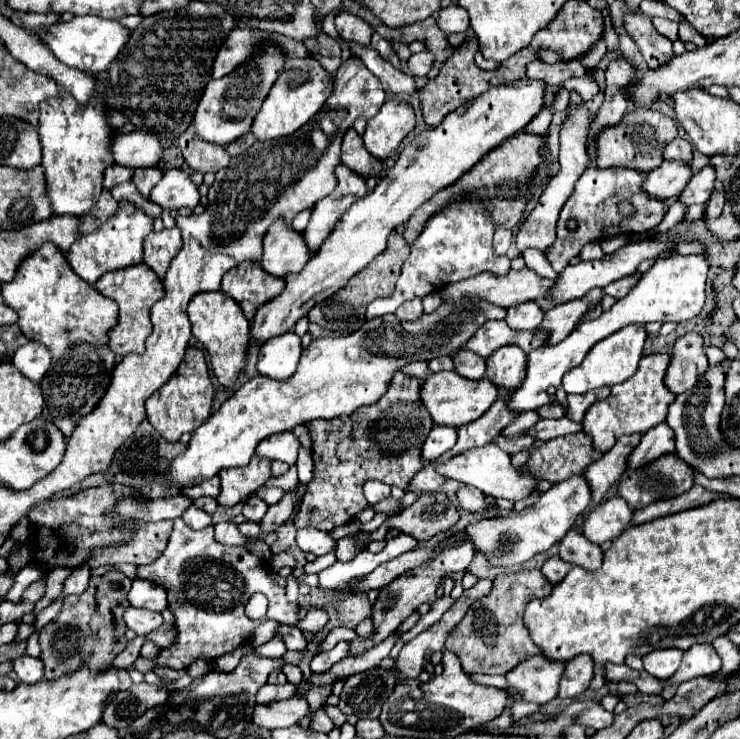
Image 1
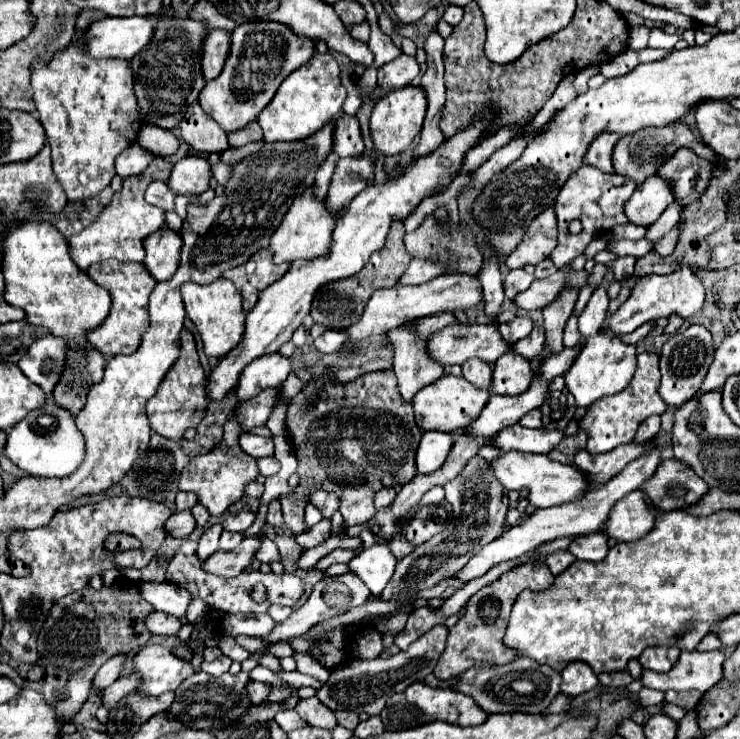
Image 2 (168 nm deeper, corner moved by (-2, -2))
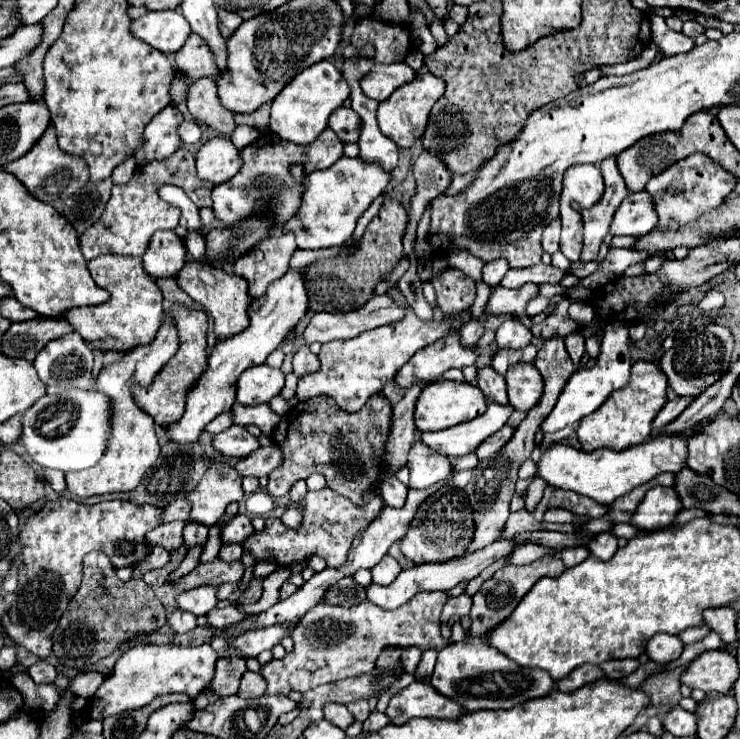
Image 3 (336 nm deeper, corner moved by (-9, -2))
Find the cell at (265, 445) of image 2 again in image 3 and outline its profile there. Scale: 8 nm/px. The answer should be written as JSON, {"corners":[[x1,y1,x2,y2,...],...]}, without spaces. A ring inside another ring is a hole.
{"corners":[[233,425,233,427,213,435,213,447,227,457,241,459,241,457,247,457,249,453,257,451,259,443,257,443,257,437,247,433,243,427]]}

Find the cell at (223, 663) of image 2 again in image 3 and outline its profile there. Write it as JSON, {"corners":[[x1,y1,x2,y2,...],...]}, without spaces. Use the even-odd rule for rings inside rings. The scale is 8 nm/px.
{"corners":[[139,645,125,651,117,661,113,671,105,677,101,687,95,691,95,705,101,709,99,721,123,711,139,709,149,705,155,697,167,693,185,693,195,699,213,679,215,663,219,655,211,645,183,647,183,645],[193,649,199,649,193,651]]}

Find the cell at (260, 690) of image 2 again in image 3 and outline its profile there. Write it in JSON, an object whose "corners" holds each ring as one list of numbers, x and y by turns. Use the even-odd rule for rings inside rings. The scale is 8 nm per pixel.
{"corners":[[245,671,243,677,241,677,241,685,239,685,239,691,237,695,243,697,243,699,251,699,251,697,261,697,265,695,265,679,259,675,259,673,253,673,253,671]]}

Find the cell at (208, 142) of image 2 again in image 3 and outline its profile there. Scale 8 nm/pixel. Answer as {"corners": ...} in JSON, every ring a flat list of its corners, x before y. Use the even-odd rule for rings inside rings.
{"corners":[[203,77,203,79,189,83,187,107,189,107,189,111,197,123,207,123,219,135,225,135,225,137,229,137,233,133,235,121,233,121,231,111,227,111,219,103,215,79]]}

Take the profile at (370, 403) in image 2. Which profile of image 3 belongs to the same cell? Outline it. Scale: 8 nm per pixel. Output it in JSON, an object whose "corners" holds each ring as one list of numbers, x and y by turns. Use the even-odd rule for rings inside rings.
{"corners":[[381,393,371,395,365,407,355,413,343,411,329,397,297,403,281,417,279,425,271,433,273,443,283,451,283,463,269,473,267,493,281,497,295,481,307,479,311,473,323,473,327,477,327,485,333,491,361,505,363,491,367,491,379,477,379,467,375,463,383,457,389,425,391,403]]}

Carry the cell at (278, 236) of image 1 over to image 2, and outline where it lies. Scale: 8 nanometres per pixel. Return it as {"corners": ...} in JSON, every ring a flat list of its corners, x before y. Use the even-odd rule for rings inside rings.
{"corners":[[306,189,298,199,294,199,294,203,290,205,288,213,284,215,284,221,280,223,280,227,274,231,272,241,270,241,270,249,274,253,274,263,292,263,296,259,316,259,320,255,328,253,328,247,332,243,332,229,334,229,336,219,326,211,324,203,314,201,310,189]]}

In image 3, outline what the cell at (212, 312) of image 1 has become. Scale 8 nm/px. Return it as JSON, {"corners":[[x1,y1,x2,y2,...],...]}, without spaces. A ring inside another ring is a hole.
{"corners":[[187,259,185,267,177,273,177,283,189,297,193,297,193,301,197,301,205,311,213,315,217,339,227,339,243,331,243,327,247,327,247,321,249,321,247,307,251,301,247,293,247,281,243,277,227,273,221,267,213,267,205,261]]}

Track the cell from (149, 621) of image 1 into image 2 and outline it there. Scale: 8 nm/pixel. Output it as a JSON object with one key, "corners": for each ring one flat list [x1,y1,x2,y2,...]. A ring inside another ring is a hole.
{"corners":[[152,611,148,615,148,619,144,619,144,625,154,635,176,635,180,629,180,619,174,615,168,615,168,613]]}

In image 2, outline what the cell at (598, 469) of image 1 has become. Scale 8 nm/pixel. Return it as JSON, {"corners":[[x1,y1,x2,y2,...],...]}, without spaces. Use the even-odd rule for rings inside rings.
{"corners":[[648,417,636,431,636,437,634,437,634,443,648,443,652,441,660,431,660,417]]}

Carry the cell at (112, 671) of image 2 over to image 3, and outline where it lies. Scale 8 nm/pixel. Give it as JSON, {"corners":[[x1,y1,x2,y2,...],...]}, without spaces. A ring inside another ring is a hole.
{"corners":[[77,673,69,685,67,685,67,691,75,697,85,697,85,699,91,699,93,697,93,691,97,691,97,687,103,683,101,681,103,675,101,673]]}

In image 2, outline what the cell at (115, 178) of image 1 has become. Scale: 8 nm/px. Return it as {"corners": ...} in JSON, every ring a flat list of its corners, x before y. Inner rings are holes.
{"corners":[[132,143,128,149,124,149,118,159,116,159,116,175,124,177,132,177,132,175,140,175,140,171,146,169,146,165,154,159,152,153,146,153,138,147,138,143]]}

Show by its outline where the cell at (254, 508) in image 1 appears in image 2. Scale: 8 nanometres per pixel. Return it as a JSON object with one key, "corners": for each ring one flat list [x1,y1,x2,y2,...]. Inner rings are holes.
{"corners":[[236,511,236,513,230,513,226,519,224,519,224,529,226,531,246,531,252,523,256,521,256,513,254,511]]}

